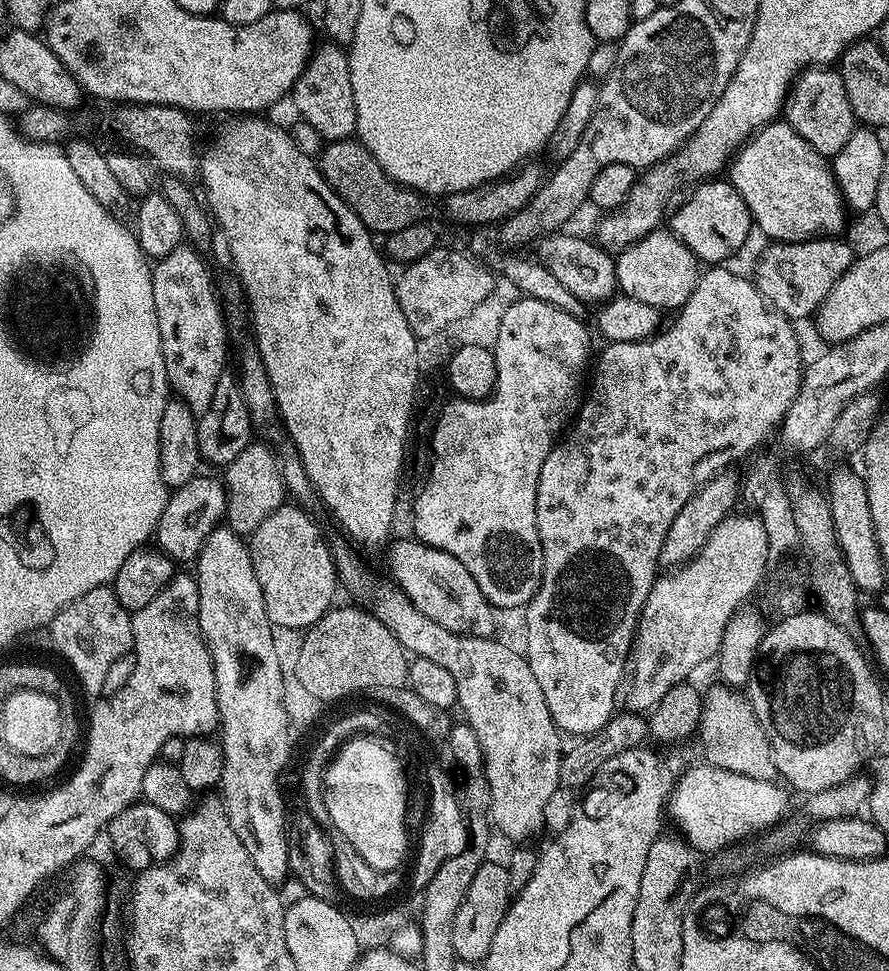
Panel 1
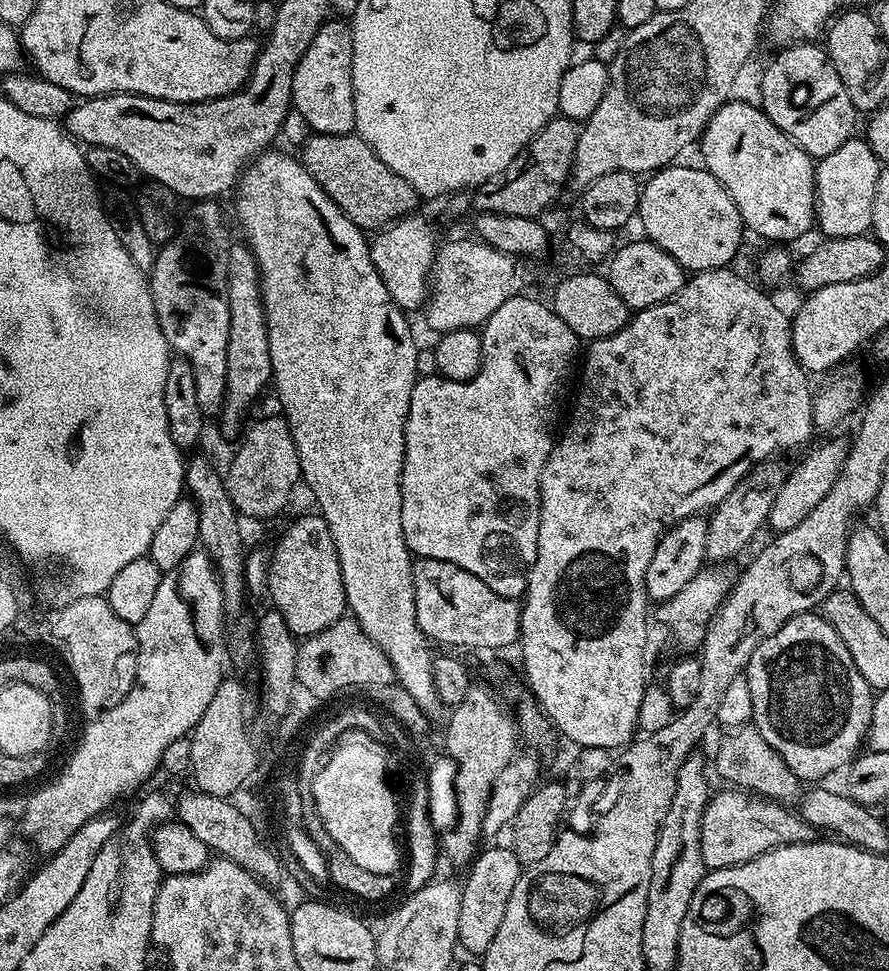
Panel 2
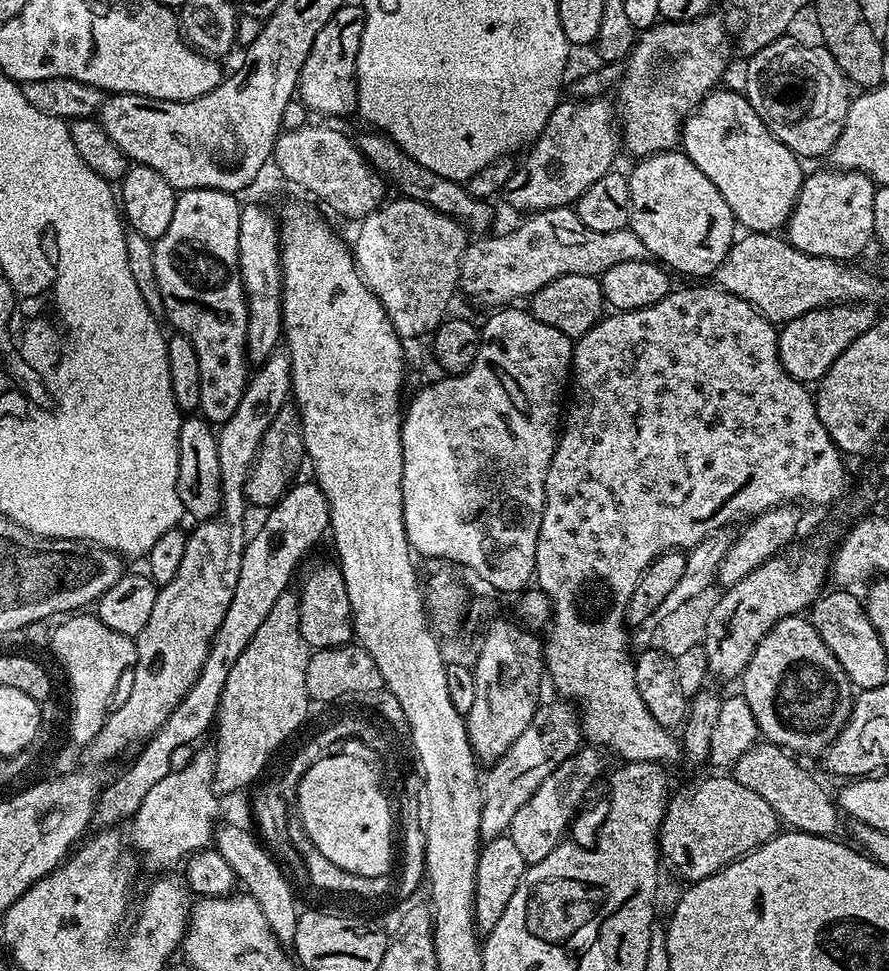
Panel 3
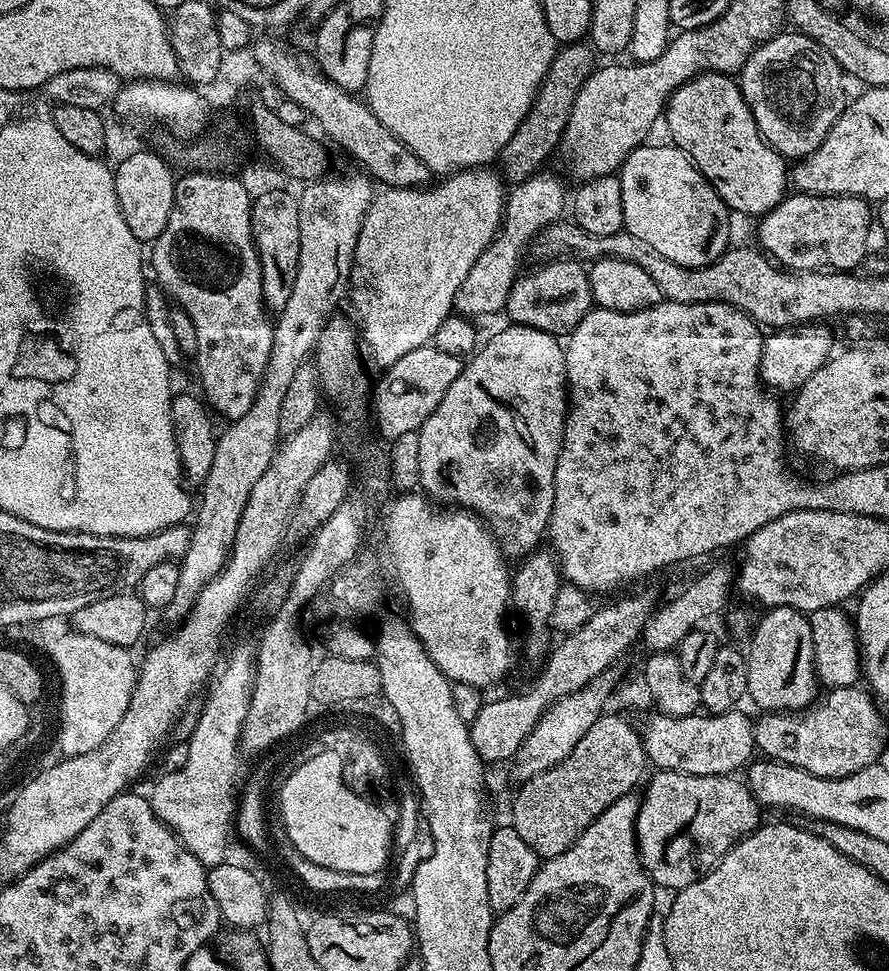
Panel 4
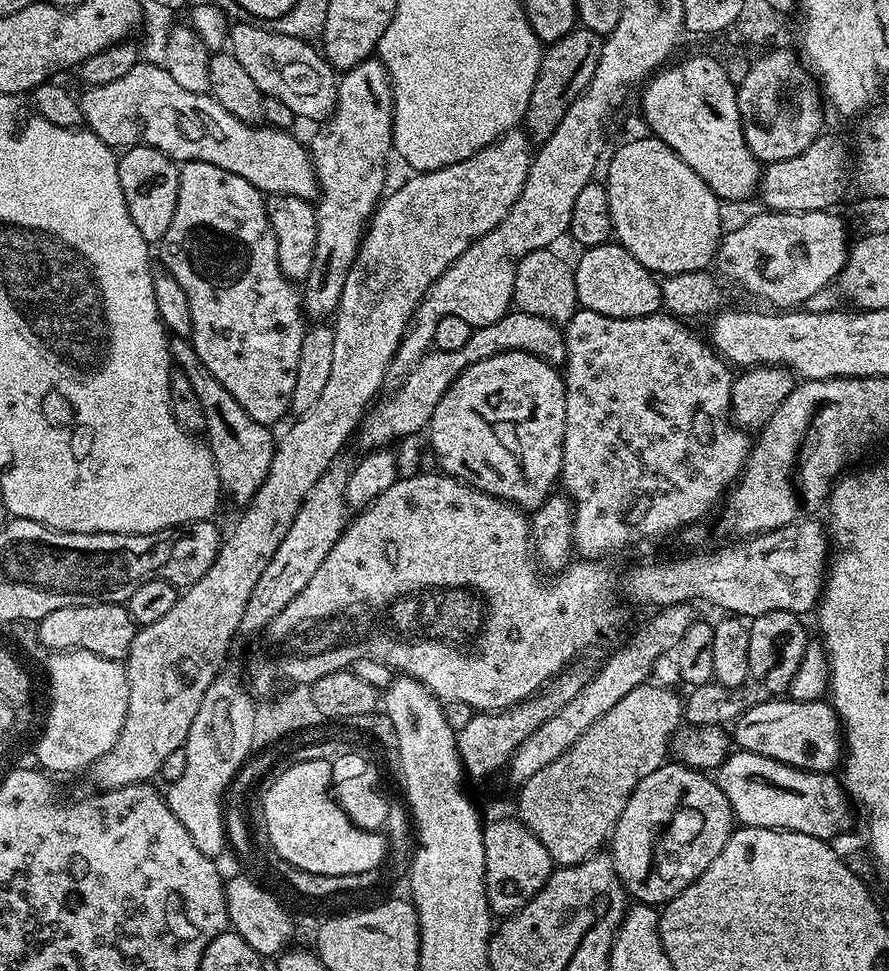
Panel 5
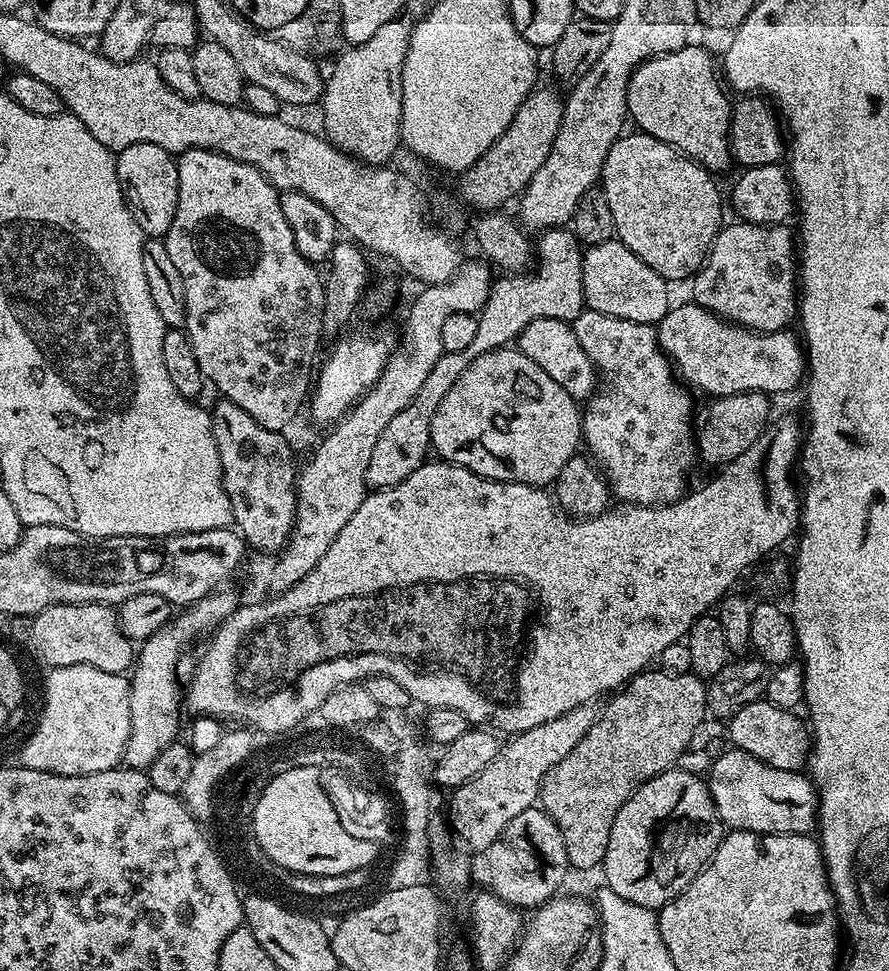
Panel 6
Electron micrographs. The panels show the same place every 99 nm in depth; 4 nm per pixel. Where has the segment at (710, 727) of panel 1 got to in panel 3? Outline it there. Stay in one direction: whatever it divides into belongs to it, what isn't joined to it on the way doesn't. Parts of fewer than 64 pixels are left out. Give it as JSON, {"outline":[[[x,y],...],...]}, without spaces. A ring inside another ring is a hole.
{"outline":[[[760,742],[749,752],[742,754],[742,758],[738,758],[734,766],[734,779],[742,782],[742,786],[750,786],[754,794],[762,794],[762,798],[770,802],[772,809],[789,829],[808,832],[811,836],[843,837],[846,824],[844,828],[843,822],[840,821],[842,813],[833,797],[831,800],[827,790],[820,785],[819,778],[796,760],[799,759],[779,744]]]}

